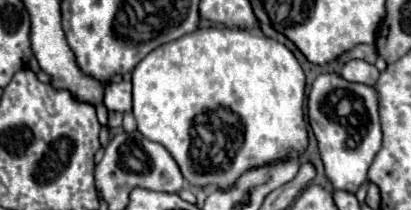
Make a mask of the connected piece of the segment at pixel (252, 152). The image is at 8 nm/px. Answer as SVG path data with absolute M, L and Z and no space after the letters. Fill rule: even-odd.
M208 27L168 41L150 51L136 65L132 85L138 131L150 141L162 143L176 159L184 179L194 187L230 187L246 169L274 163L288 155L300 155L308 145L302 115L306 77L300 63L276 39L254 35L248 29ZM218 111L226 111L230 119L220 119ZM202 123L210 131L210 137L200 135L204 129Z

